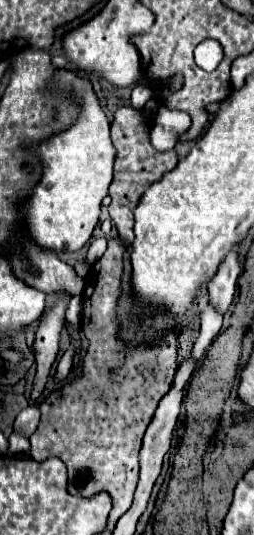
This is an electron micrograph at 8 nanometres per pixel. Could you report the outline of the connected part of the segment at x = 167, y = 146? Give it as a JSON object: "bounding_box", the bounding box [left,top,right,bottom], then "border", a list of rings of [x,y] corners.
{"bounding_box":[151,108,191,152],"border":[[[159,108],[157,116],[155,116],[155,124],[151,128],[151,144],[159,152],[171,150],[175,146],[177,134],[185,132],[189,124],[191,124],[191,116],[189,114],[177,112],[177,110]]]}

